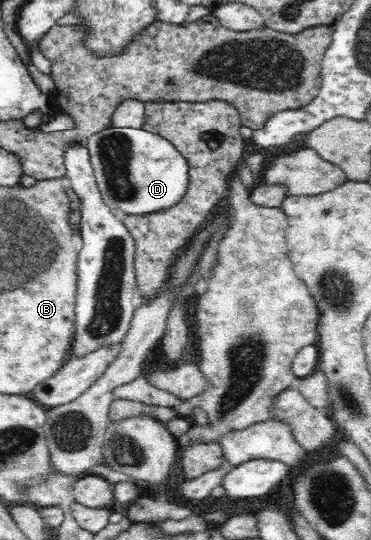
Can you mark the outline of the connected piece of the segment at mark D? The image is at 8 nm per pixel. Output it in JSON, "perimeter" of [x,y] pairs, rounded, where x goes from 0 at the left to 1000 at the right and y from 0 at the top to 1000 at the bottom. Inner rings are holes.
{"perimeter":[[[296,235],[253,248],[235,267],[256,331],[286,383],[332,400],[410,400],[450,393],[496,369],[507,352],[507,298],[447,256],[383,239]]]}

